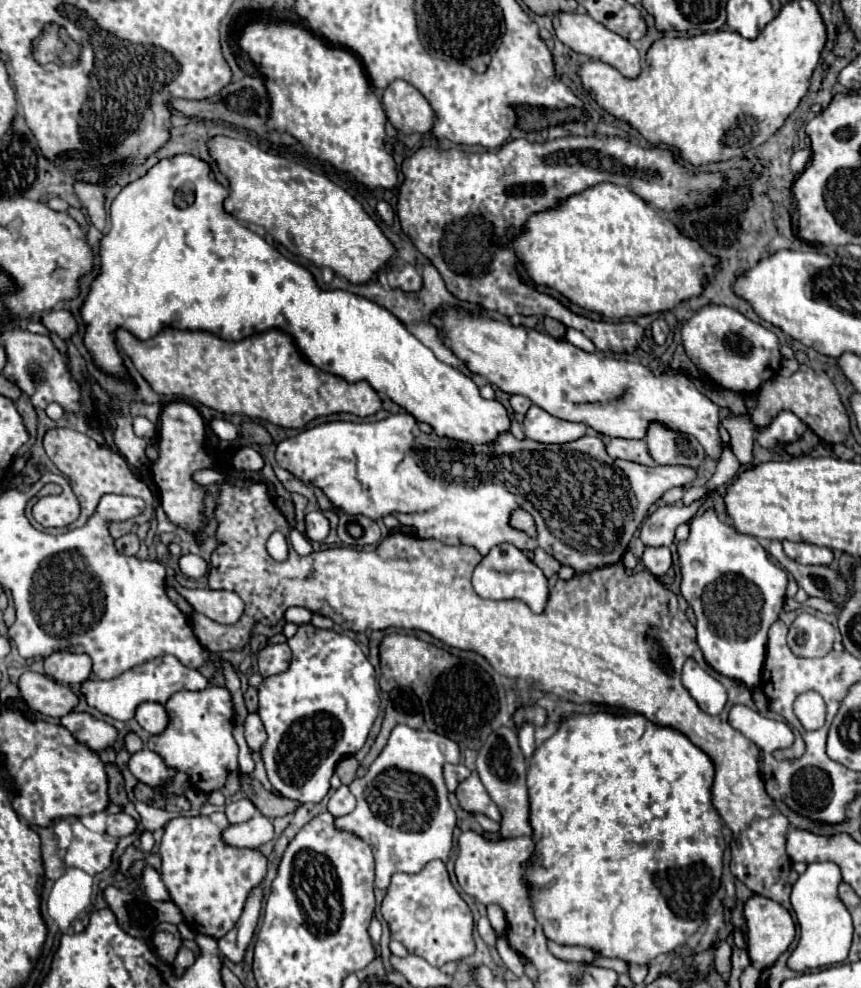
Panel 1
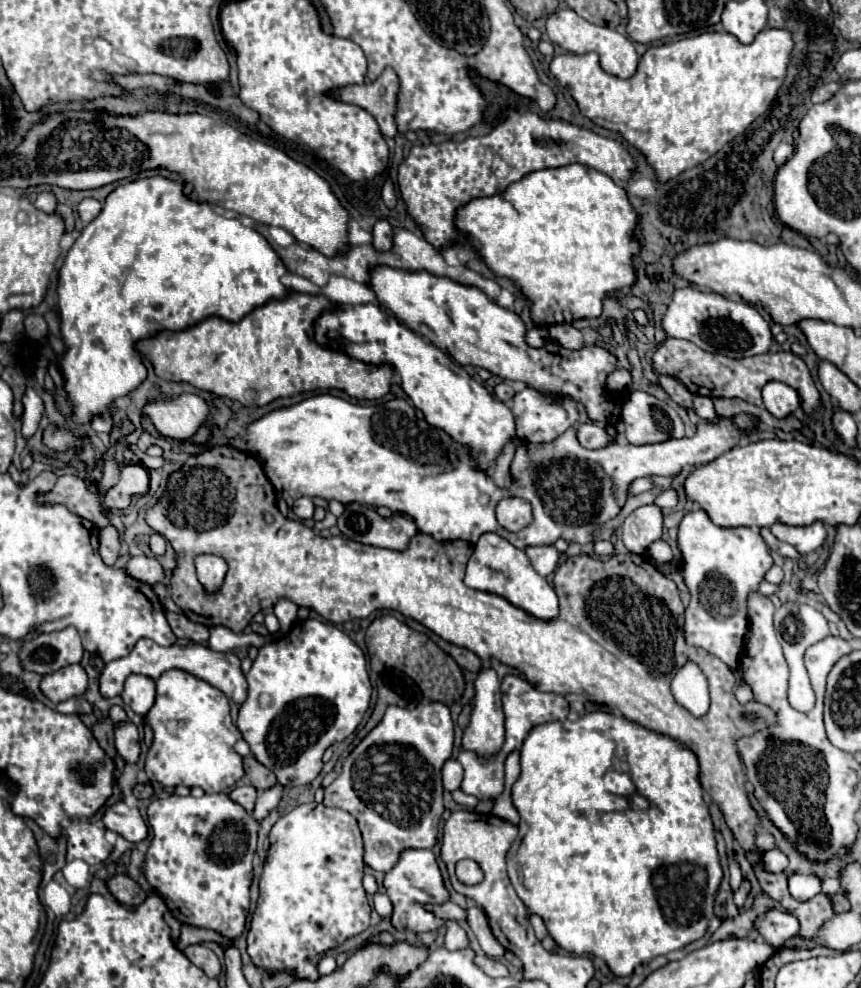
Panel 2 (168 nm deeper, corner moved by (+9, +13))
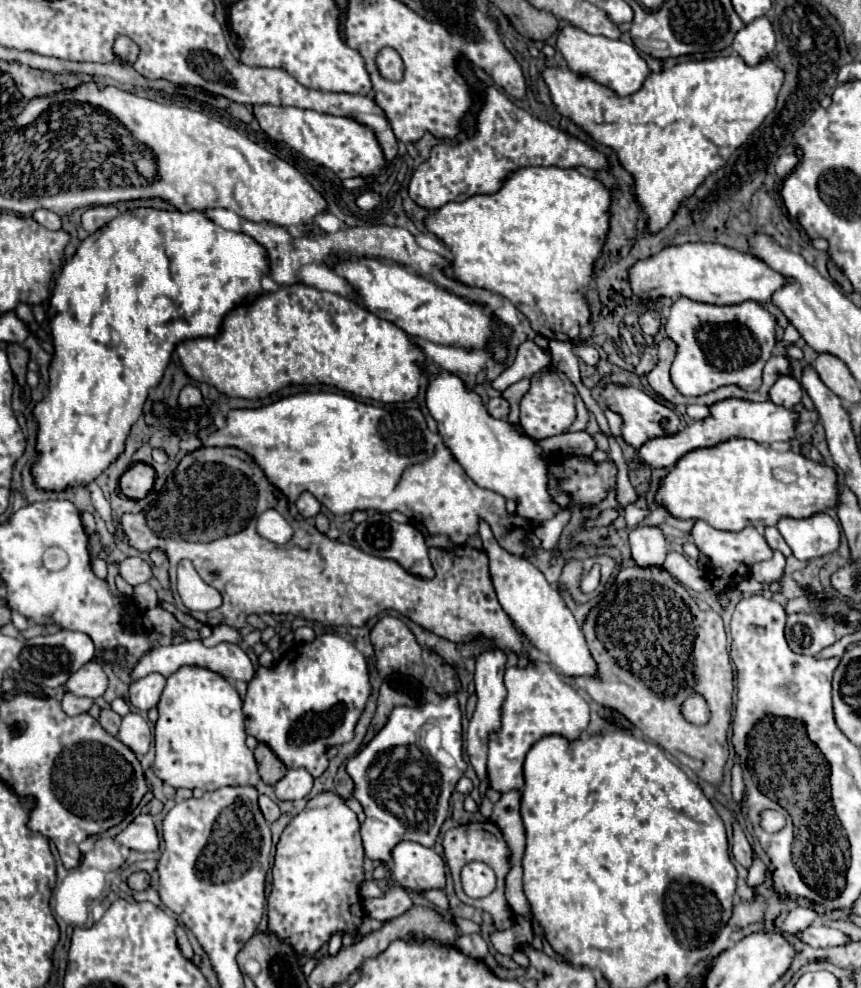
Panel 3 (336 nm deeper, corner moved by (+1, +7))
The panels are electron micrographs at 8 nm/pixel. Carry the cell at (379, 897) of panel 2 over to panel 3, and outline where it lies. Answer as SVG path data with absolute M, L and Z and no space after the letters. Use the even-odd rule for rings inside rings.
M366 880L360 888L360 894L364 898L376 898L376 896L384 896L384 890L374 882L374 880Z

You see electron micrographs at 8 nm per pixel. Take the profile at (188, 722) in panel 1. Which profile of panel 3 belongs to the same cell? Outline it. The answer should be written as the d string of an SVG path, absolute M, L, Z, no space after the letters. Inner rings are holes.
M184 666L166 680L166 688L162 692L158 712L160 718L156 722L156 740L154 740L156 742L154 774L164 784L174 788L190 788L190 790L200 788L204 792L212 792L224 786L250 784L252 776L256 774L256 762L252 750L248 750L246 746L242 700L238 698L238 692L228 684L228 680L206 668Z

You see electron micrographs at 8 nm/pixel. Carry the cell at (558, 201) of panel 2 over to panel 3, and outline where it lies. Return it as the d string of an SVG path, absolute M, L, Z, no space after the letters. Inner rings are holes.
M520 168L518 172L510 174L506 178L506 182L502 184L502 188L496 194L490 196L470 196L464 202L448 202L446 206L442 206L440 210L432 212L426 218L426 228L430 232L434 232L454 254L454 262L450 264L450 268L446 270L446 274L450 278L456 278L458 282L464 282L468 286L480 286L486 290L492 290L500 296L504 296L506 300L510 300L532 324L532 330L544 338L554 338L554 340L566 340L572 342L580 336L582 326L592 322L592 308L588 304L586 292L592 286L592 264L596 264L596 256L600 256L600 240L604 240L604 232L608 232L608 200L612 200L612 196L608 196L608 188L604 188L604 184L592 176L584 176L578 170L562 170L562 168Z

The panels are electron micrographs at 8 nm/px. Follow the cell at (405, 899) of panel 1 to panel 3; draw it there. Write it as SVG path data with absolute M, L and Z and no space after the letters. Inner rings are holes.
M400 842L394 852L394 880L410 892L422 894L426 890L444 890L446 866L444 860L418 842Z

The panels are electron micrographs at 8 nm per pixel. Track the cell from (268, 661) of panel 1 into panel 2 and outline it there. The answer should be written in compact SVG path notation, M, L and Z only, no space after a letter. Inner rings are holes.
M212 626L208 646L216 652L228 652L234 650L234 648L240 648L240 646L258 646L260 648L262 644L268 644L272 640L274 640L274 636L264 638L264 636L258 636L254 632L236 634L226 626Z

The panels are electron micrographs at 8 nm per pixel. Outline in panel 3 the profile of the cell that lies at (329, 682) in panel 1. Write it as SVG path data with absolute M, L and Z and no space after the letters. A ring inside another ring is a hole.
M320 634L312 642L296 644L286 652L286 656L274 662L274 666L260 666L256 670L242 706L244 730L248 736L254 736L258 742L270 746L286 768L304 768L314 778L320 778L328 768L326 750L330 746L342 746L354 738L356 724L366 708L366 702L370 700L370 694L372 684L364 654L338 634Z

